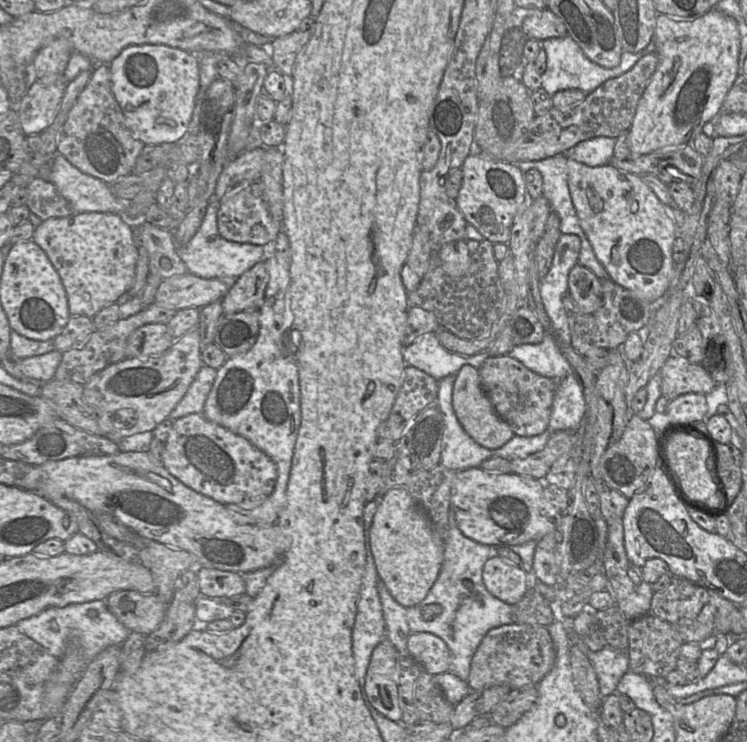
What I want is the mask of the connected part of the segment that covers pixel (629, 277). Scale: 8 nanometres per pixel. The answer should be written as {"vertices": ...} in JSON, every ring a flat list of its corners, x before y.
{"vertices":[[568,156,567,172,568,188,580,226,609,278,643,300,660,302,666,296,672,278,676,225,657,196,639,176,620,171,611,164,590,167]]}

